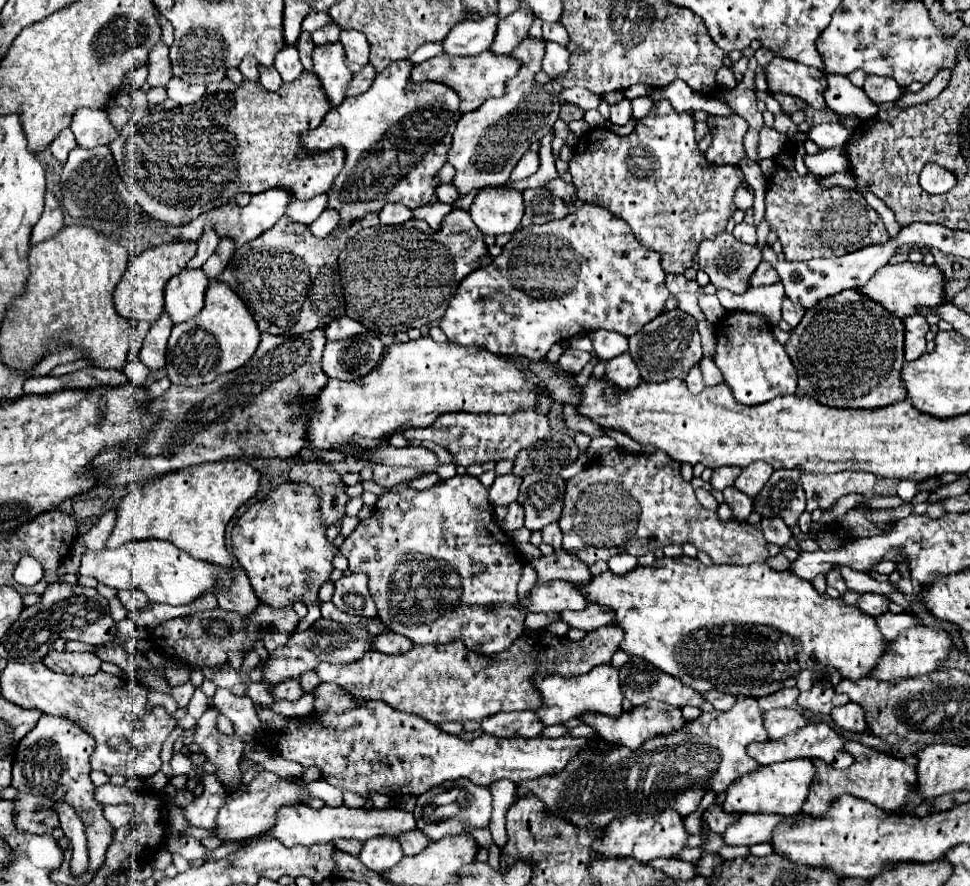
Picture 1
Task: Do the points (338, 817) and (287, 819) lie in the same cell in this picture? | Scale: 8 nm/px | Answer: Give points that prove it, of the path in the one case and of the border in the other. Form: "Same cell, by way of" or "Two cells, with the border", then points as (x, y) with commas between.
Same cell, by way of (338, 818)

